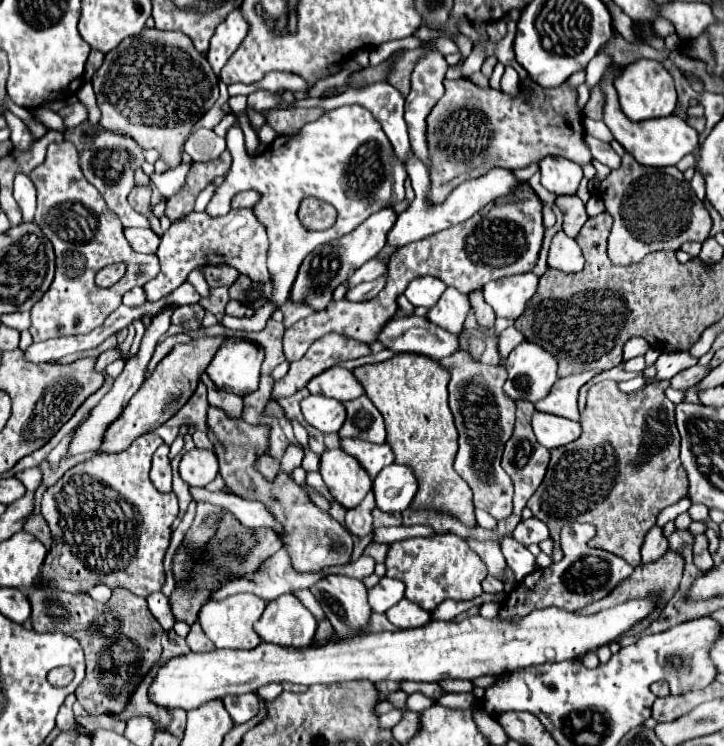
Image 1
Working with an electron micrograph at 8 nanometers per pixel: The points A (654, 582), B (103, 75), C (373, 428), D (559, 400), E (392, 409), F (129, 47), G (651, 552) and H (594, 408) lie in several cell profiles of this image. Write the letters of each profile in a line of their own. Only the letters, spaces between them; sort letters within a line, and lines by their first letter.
A
B F
C
D
E
G
H

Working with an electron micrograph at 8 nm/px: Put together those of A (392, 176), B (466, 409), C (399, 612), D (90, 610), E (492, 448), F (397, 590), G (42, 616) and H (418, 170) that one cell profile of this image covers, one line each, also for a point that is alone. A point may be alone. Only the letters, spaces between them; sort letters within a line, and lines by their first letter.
A
B E
C
D G
F
H

